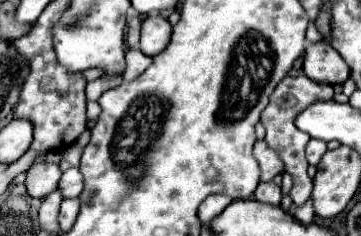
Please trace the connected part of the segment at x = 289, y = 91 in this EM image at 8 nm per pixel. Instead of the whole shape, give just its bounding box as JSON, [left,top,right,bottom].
[261,74,333,206]

